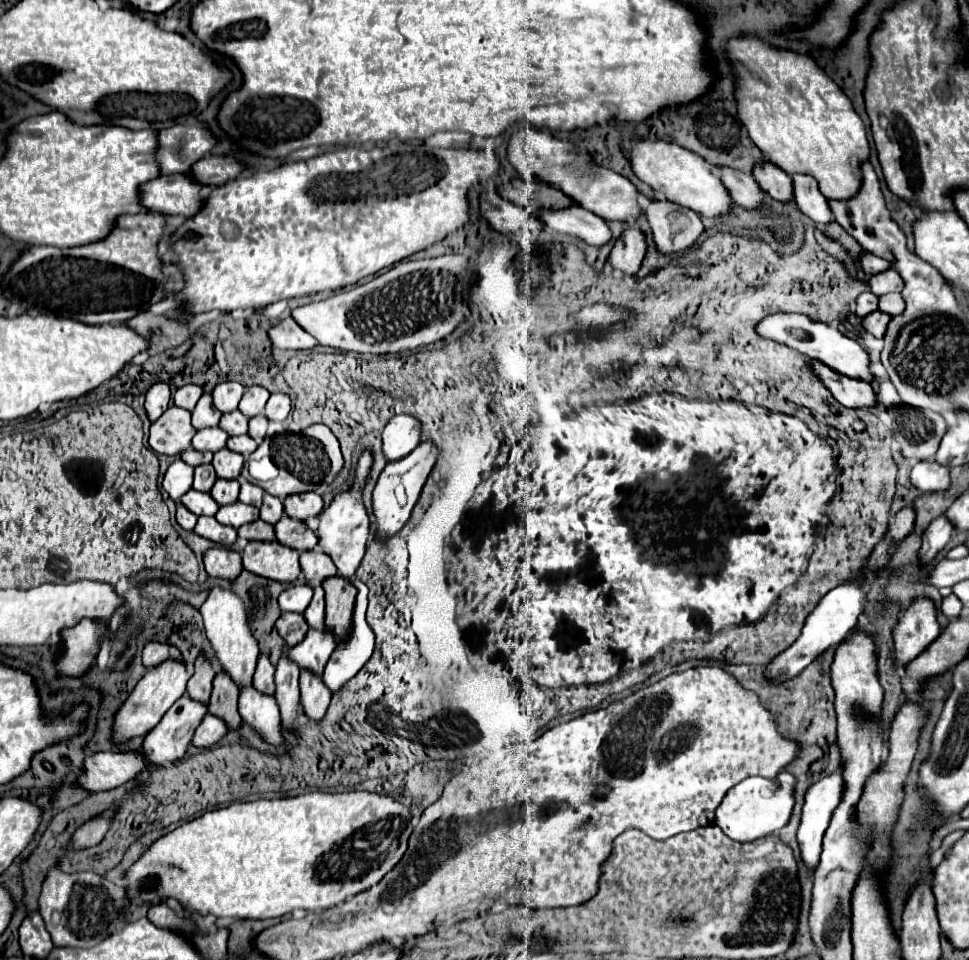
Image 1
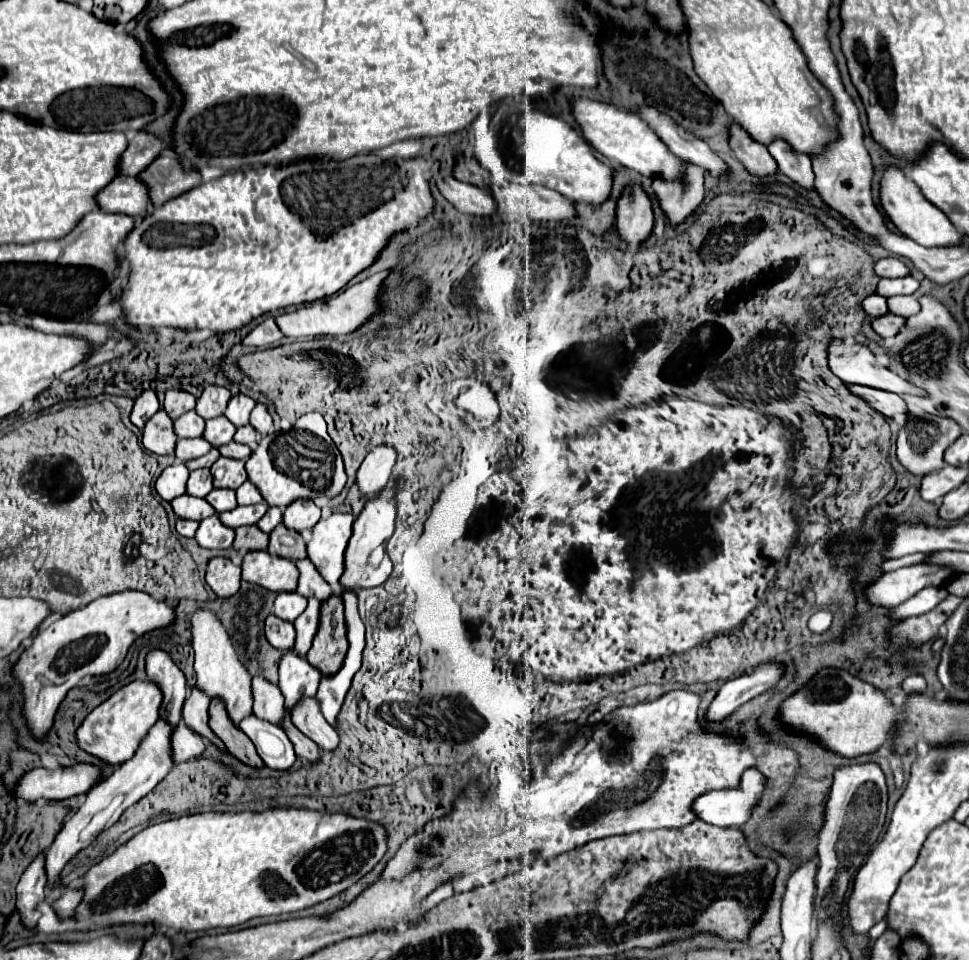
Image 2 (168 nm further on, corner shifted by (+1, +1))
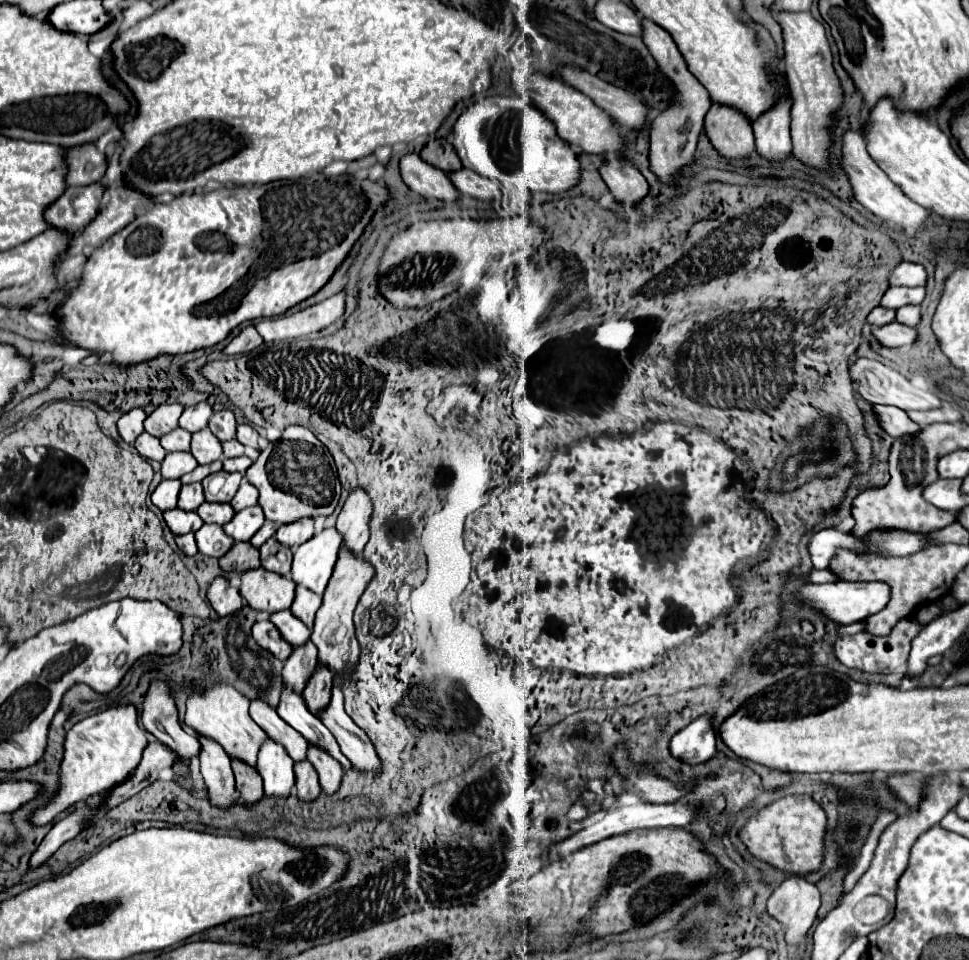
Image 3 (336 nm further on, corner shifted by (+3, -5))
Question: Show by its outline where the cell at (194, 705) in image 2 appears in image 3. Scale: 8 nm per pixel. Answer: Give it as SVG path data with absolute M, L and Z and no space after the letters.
M199 740L203 744L201 752L201 774L209 790L209 804L215 808L231 808L235 802L235 778L231 770L229 756L213 740Z

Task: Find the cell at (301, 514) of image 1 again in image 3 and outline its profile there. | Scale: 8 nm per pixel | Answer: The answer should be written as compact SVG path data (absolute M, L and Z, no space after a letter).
M303 518L285 526L279 526L277 534L275 534L279 544L285 544L287 548L295 548L303 542L307 542L309 538L313 538L313 520L311 518Z

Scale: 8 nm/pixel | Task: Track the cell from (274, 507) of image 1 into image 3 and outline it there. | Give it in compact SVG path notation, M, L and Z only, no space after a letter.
M265 520L265 524L255 532L255 536L253 536L253 540L249 544L259 548L261 544L265 544L277 532L277 528L279 528L279 524L271 524L271 520Z

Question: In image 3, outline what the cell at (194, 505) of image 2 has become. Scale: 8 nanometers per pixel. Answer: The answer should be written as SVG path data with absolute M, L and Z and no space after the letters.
M173 508L173 510L167 510L163 514L169 530L175 534L175 536L181 536L181 534L187 534L187 532L197 532L203 524L203 520L199 520L199 514L197 512L183 512L179 508Z

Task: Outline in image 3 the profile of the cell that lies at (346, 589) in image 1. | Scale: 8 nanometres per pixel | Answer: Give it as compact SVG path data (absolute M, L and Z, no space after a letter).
M317 666L315 676L307 682L307 688L303 690L303 698L305 698L305 704L307 704L309 712L319 716L319 712L329 706L329 702L331 702L331 688L333 688L333 674L331 674L331 670L327 670L323 666Z

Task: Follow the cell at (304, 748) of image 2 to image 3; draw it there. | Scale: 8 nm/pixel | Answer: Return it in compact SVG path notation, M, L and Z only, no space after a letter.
M305 760L303 764L295 764L295 776L297 776L297 784L295 784L297 798L303 802L317 800L321 794L321 788L319 788L319 780L315 776L315 770L311 768L311 762Z

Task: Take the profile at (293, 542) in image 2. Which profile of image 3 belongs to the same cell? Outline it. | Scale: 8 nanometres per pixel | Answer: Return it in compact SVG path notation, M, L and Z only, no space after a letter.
M269 538L261 548L261 566L269 572L277 572L285 578L289 578L291 574L291 550L283 544L279 544L275 538Z

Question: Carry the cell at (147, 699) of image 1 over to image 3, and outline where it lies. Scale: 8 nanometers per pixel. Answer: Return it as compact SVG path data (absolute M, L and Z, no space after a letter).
M117 706L77 722L65 738L65 752L59 766L59 786L47 804L33 810L29 822L33 826L51 824L61 812L73 804L87 800L93 794L107 792L123 782L139 764L139 756L147 746L147 734L139 724L139 710L135 706Z

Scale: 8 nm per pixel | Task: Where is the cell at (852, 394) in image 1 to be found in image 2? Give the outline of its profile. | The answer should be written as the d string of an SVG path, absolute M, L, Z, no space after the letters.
M849 384L847 386L849 392L861 400L865 400L873 410L885 414L885 416L895 416L895 414L903 414L907 412L905 402L899 394L893 392L885 392L885 390L877 390L877 388L869 388L869 386L857 386L857 384Z

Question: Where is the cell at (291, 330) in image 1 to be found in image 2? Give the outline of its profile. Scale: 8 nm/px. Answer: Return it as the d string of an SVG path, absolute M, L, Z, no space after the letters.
M269 316L243 340L243 344L257 346L257 348L269 348L271 344L275 344L275 342L279 342L283 338L285 338L285 334L279 330L275 318Z

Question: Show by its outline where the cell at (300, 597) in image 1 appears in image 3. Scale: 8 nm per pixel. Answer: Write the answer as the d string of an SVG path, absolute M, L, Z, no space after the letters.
M289 610L271 614L271 622L279 628L281 636L283 636L293 648L303 646L303 644L309 640L311 630L309 630L309 628L303 628L303 624L299 624L299 620L295 620L295 616L291 616Z

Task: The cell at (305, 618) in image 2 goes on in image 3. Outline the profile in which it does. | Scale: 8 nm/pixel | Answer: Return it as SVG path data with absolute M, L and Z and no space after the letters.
M307 642L299 652L293 652L283 668L283 686L291 688L295 694L301 694L307 680L317 668L317 652L311 642Z

